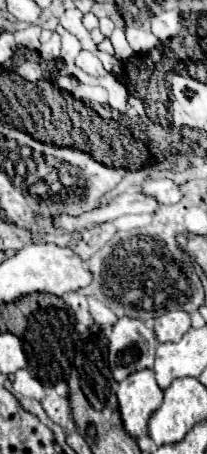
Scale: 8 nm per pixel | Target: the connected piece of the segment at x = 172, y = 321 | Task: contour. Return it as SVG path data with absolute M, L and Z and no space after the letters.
M184 310L166 312L156 318L154 332L158 342L178 342L190 330L190 314Z

